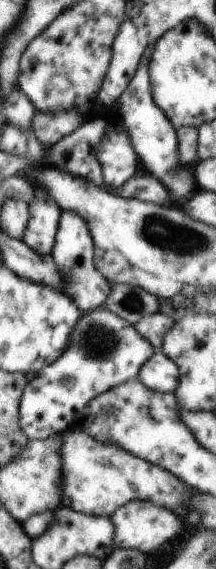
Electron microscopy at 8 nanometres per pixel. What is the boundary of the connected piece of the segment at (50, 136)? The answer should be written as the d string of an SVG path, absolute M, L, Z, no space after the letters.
M76 110L60 112L56 116L36 111L33 118L33 133L46 146L52 146L66 134L72 134L78 126L80 126L80 116L76 114Z

